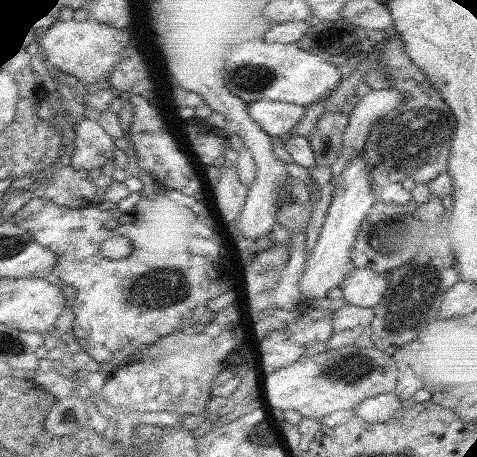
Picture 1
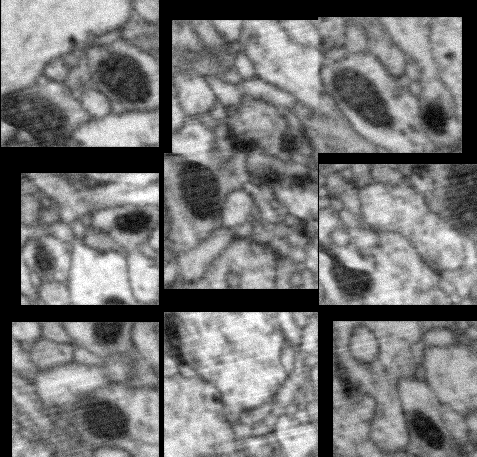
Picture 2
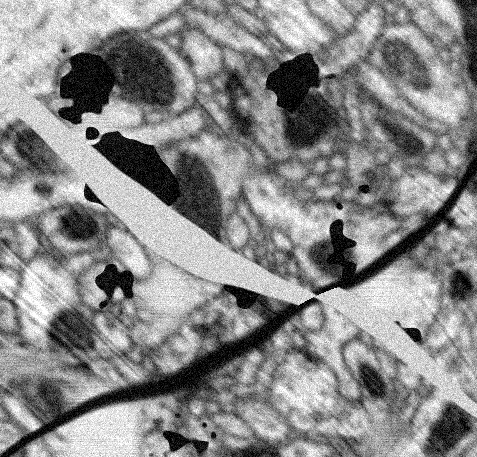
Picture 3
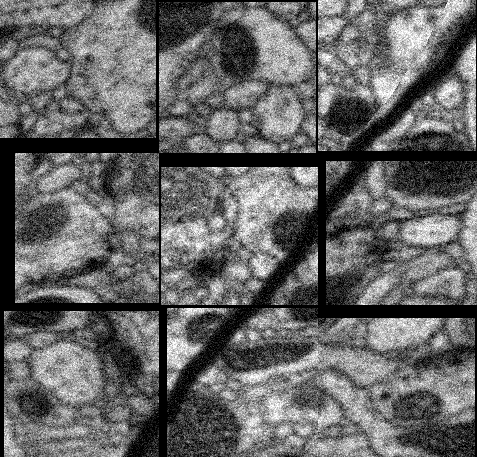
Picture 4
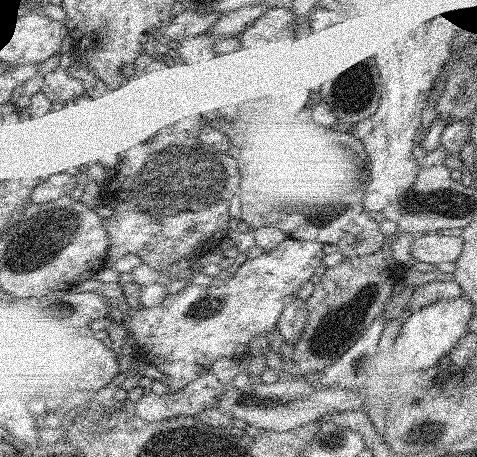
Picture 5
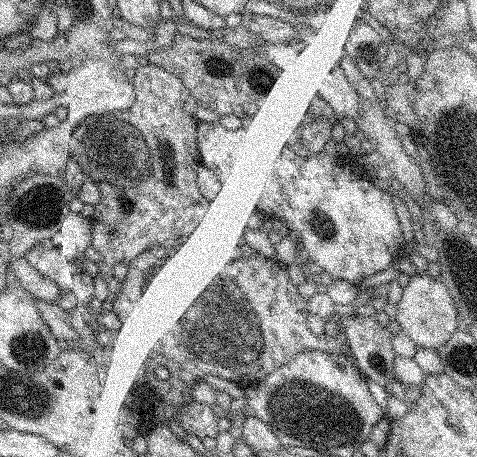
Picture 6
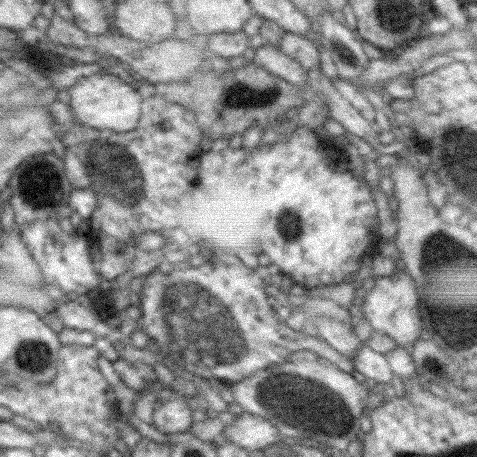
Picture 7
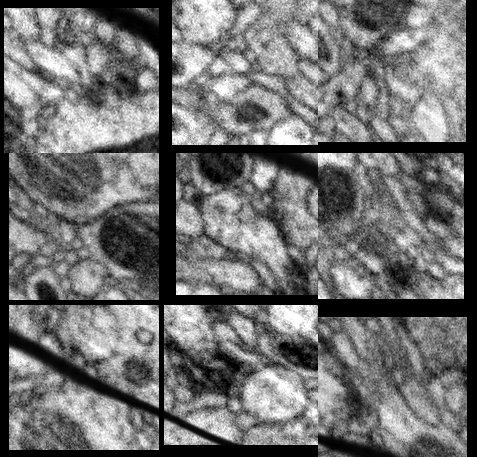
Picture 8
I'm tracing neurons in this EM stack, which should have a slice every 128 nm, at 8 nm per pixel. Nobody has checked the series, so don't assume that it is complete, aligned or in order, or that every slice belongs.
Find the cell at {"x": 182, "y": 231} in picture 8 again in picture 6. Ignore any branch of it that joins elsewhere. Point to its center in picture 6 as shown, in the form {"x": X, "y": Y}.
{"x": 44, "y": 290}

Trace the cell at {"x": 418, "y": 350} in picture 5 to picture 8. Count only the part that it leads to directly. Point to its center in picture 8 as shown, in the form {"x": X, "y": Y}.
{"x": 205, "y": 16}

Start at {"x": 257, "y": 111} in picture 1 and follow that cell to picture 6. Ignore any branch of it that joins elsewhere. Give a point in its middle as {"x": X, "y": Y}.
{"x": 70, "y": 236}

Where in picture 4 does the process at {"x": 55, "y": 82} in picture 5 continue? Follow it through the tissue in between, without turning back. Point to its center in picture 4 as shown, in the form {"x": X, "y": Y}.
{"x": 54, "y": 121}

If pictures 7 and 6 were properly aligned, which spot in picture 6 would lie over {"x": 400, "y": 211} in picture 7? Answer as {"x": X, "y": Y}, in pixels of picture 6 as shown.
{"x": 414, "y": 212}

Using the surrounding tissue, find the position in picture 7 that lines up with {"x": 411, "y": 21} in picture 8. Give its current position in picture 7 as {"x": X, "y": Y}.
{"x": 419, "y": 33}

